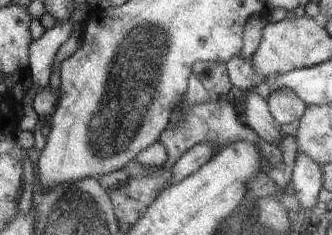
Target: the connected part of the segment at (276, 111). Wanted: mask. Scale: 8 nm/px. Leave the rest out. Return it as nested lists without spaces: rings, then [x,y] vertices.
[[[286,87],[271,91],[267,100],[269,111],[279,125],[298,120],[308,106],[293,90]]]

